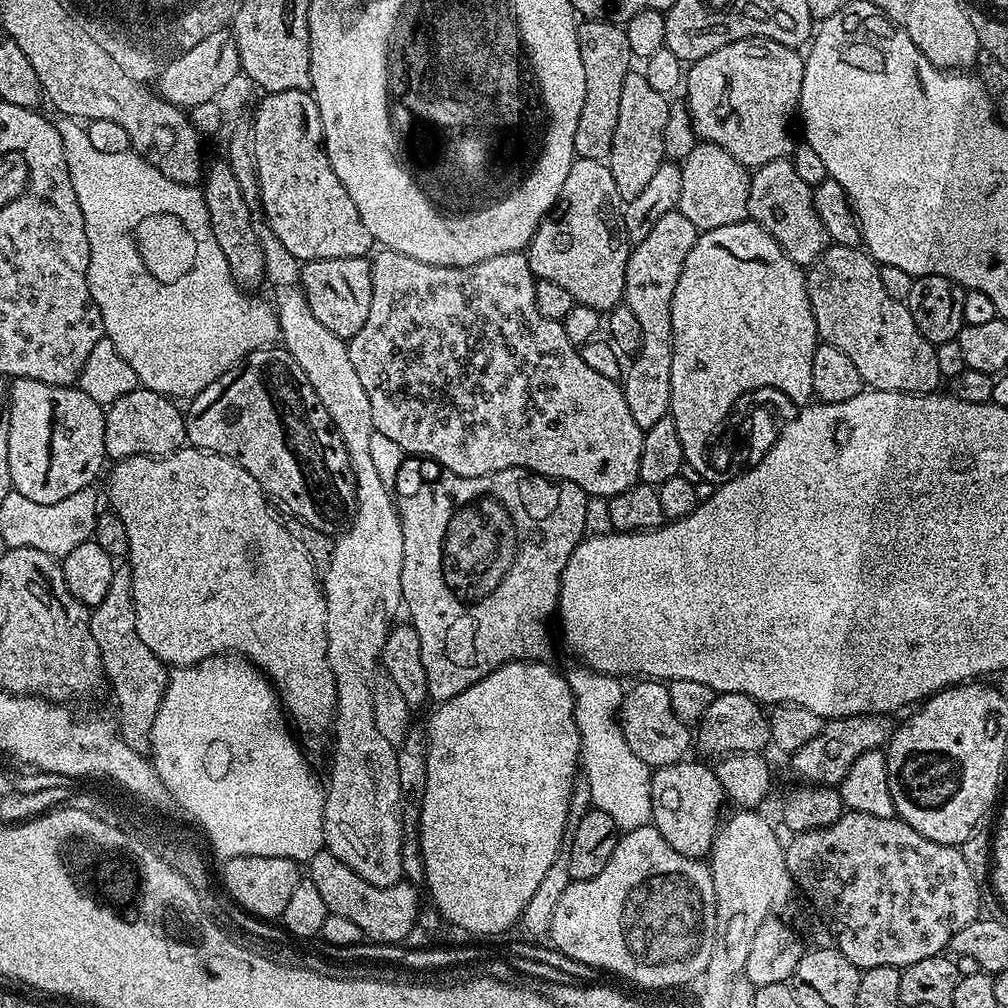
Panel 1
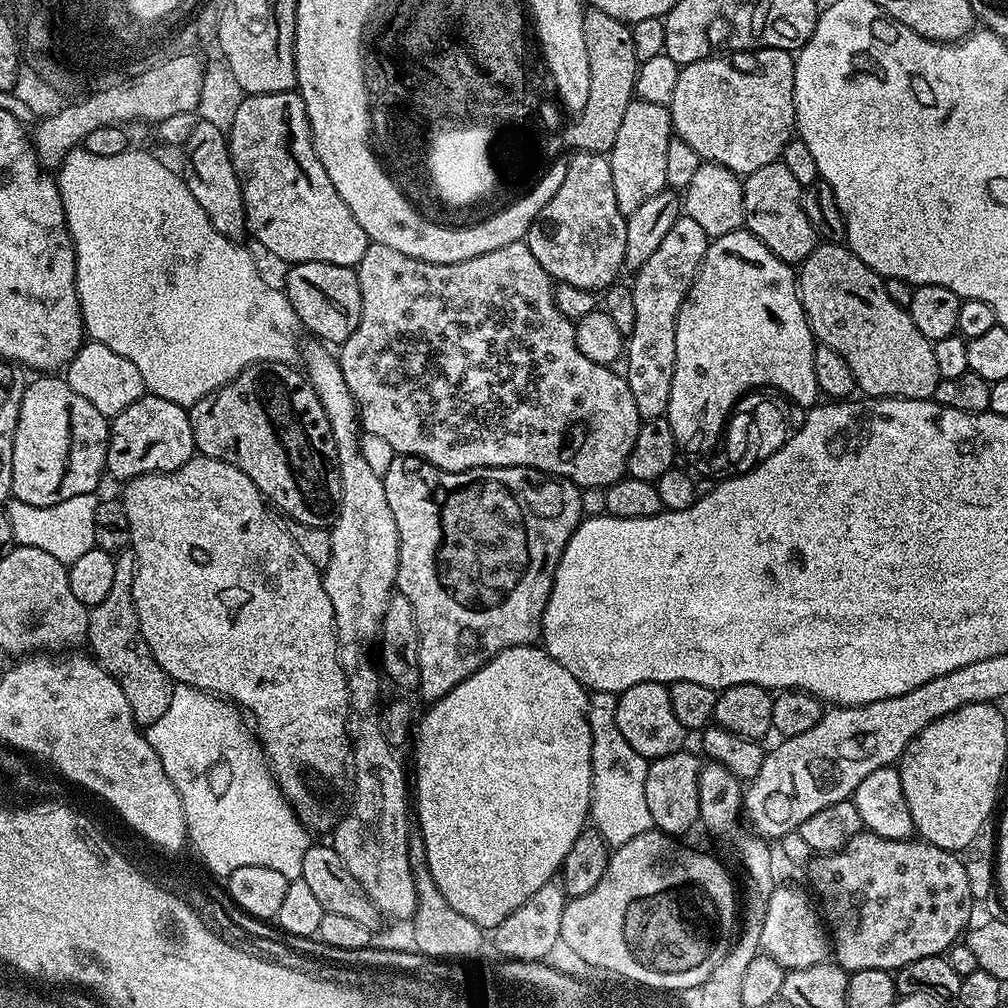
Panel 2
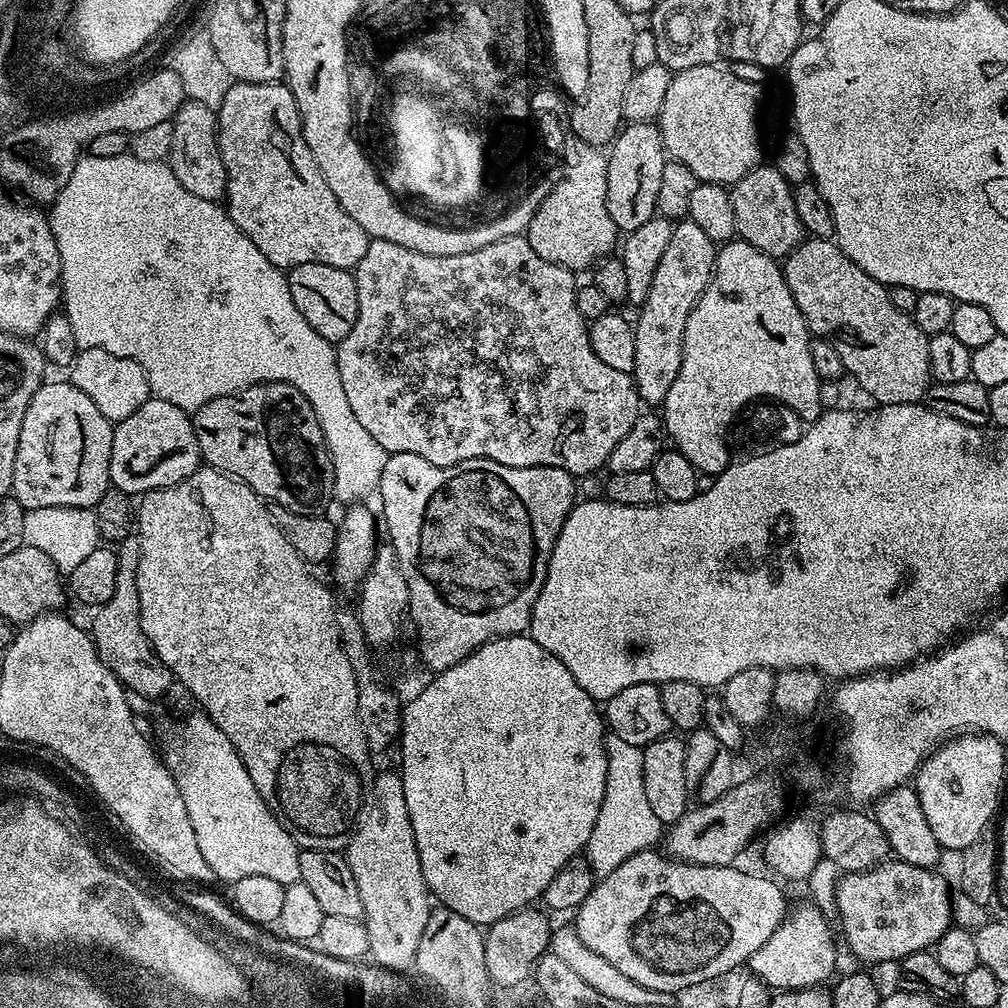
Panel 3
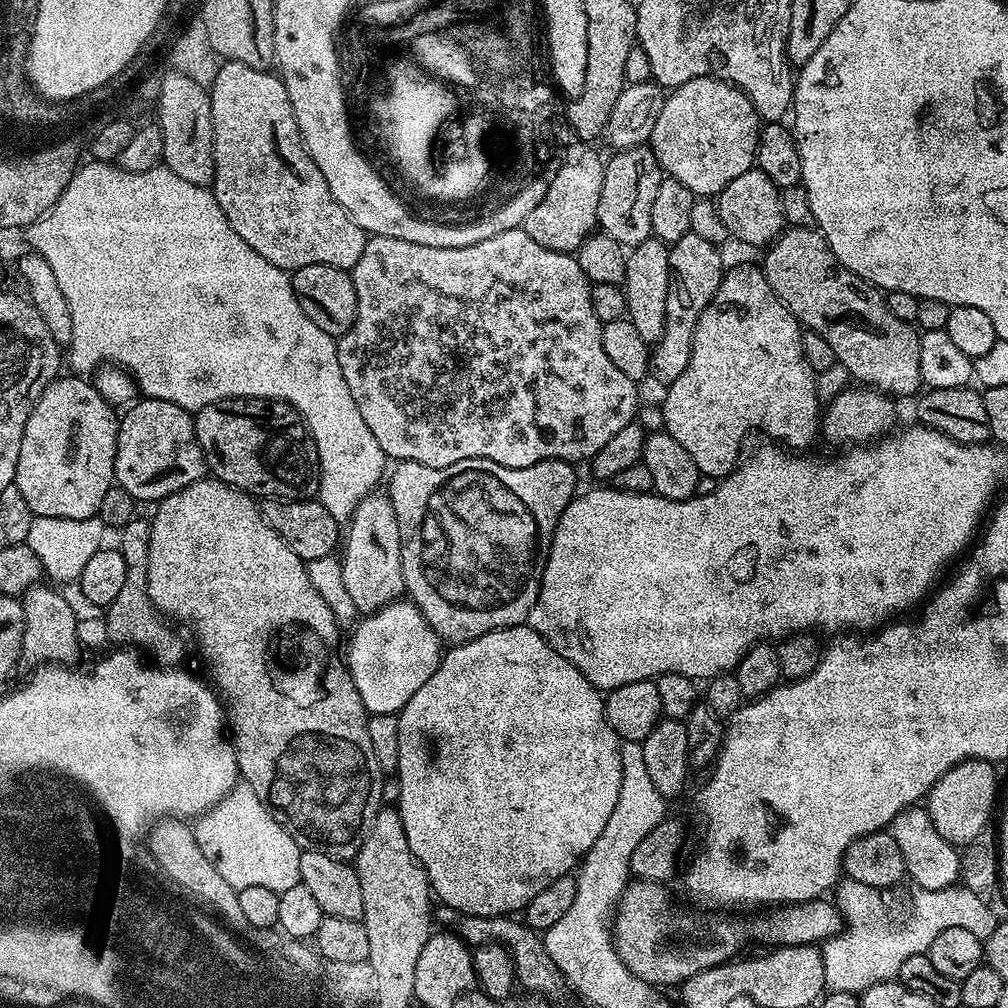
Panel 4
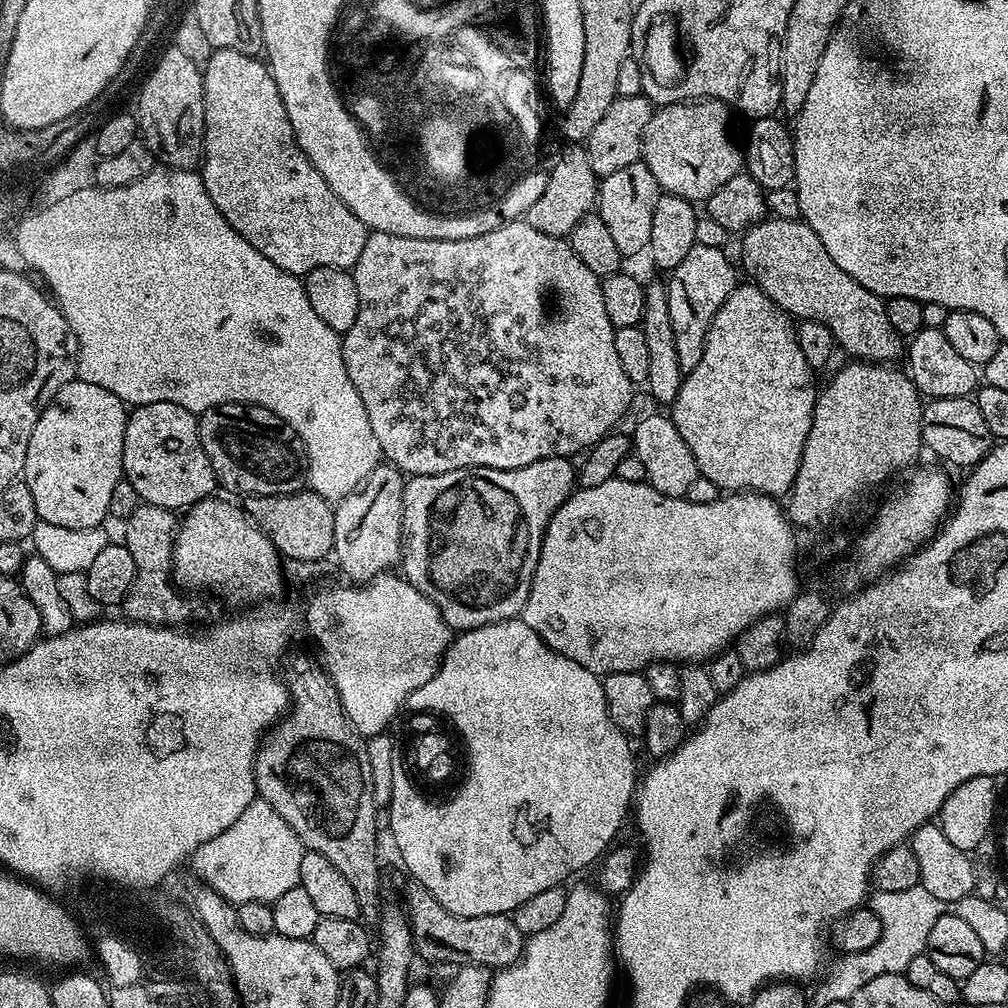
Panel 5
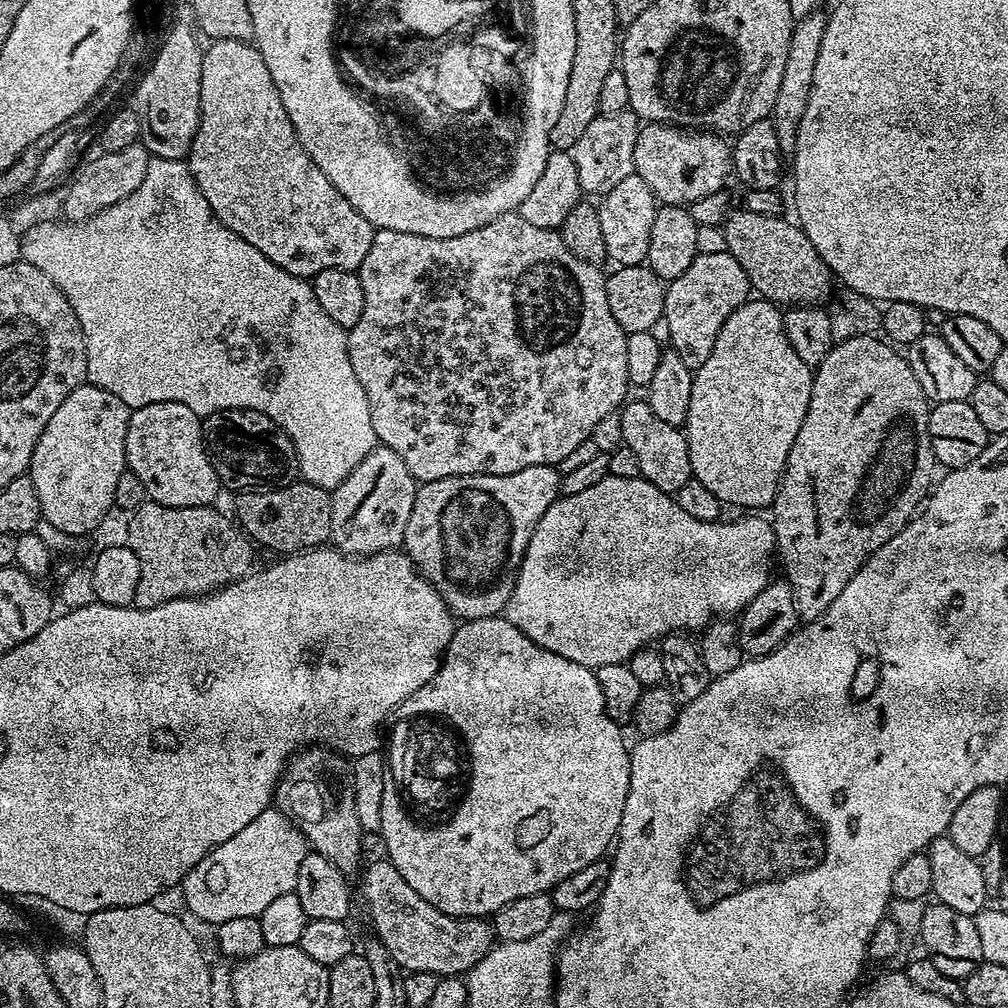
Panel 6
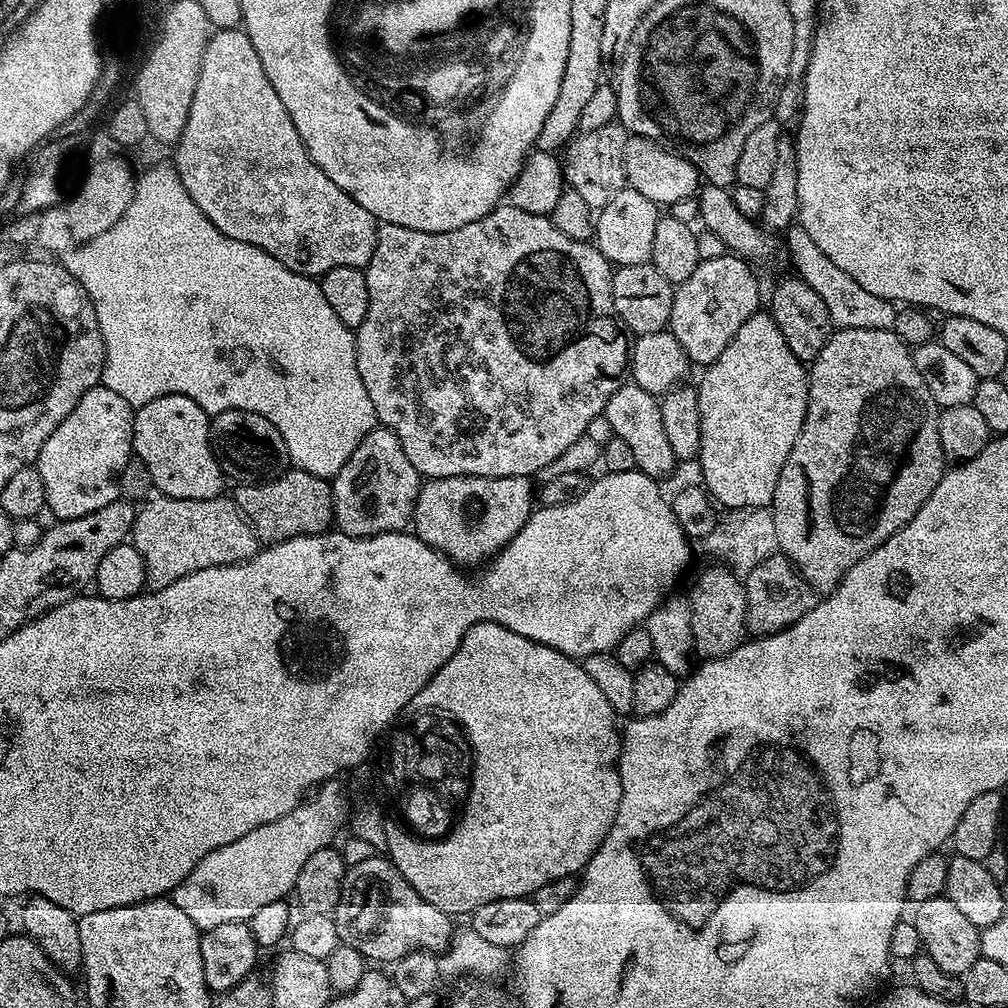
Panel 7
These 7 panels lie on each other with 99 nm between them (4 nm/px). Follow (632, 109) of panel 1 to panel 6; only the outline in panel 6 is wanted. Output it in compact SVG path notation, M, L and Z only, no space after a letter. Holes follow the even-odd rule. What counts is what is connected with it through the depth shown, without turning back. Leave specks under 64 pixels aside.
M635 174L622 178L614 190L610 190L599 201L602 239L606 242L608 260L616 266L644 264L648 259L650 246L650 226L654 226L658 201L656 195Z

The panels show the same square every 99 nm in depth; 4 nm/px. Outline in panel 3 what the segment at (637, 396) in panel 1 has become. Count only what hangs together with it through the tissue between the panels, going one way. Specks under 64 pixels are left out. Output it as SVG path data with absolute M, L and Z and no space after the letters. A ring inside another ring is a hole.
M681 218L673 223L670 242L666 246L666 251L662 253L662 262L658 262L658 270L654 270L654 282L650 282L650 290L643 304L639 305L640 317L635 317L634 320L634 370L630 375L636 383L636 392L645 405L663 405L666 394L670 394L670 386L674 386L674 378L678 378L678 370L682 366L686 318L690 318L690 310L694 310L698 298L710 282L712 272L716 269L717 251L717 245L710 238L706 238L705 232L698 227L698 222Z

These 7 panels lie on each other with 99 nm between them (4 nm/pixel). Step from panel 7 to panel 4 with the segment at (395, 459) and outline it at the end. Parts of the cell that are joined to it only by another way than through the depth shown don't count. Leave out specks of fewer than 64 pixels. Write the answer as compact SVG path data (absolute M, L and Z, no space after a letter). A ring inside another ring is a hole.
M380 490L361 500L342 536L342 579L360 614L371 614L405 595L400 531L390 498Z

